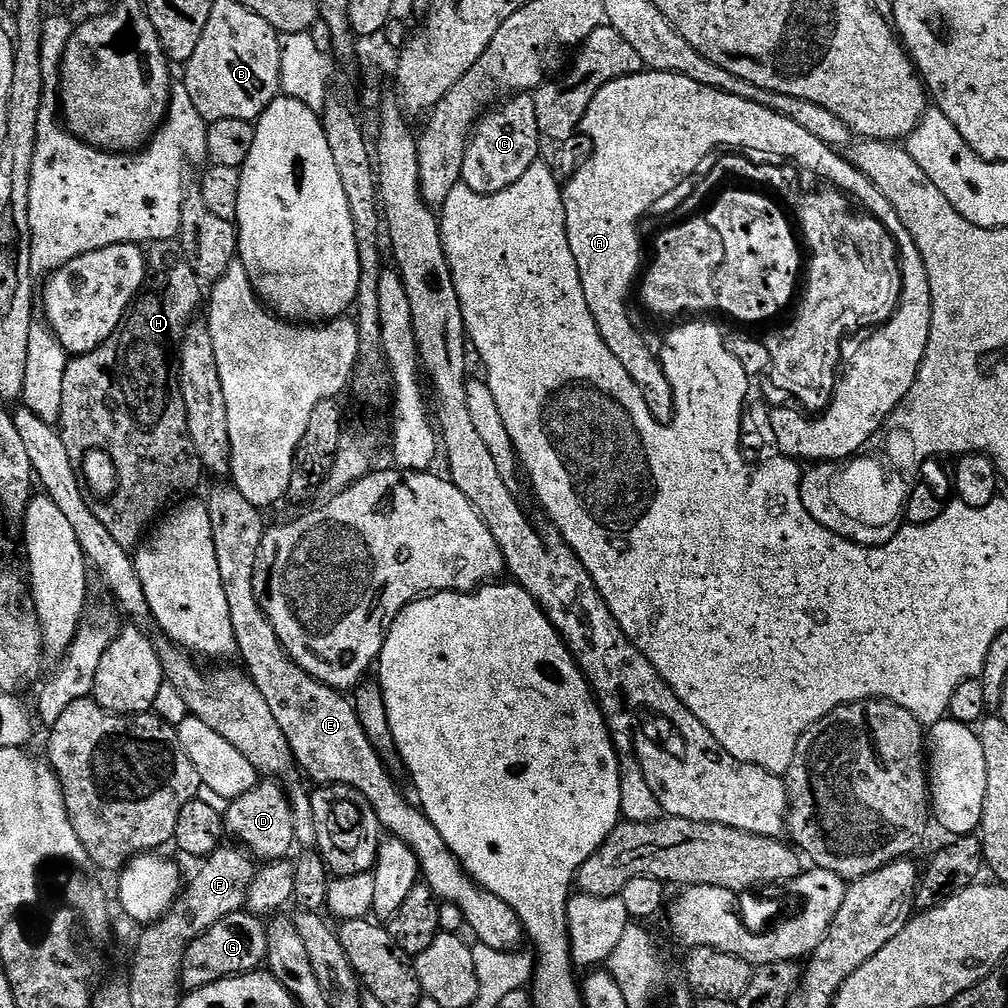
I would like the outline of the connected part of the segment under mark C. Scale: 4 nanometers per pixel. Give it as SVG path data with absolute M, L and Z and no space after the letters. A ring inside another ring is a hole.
M517 94L485 111L480 117L468 142L460 179L470 186L470 190L483 196L498 194L514 186L514 182L518 182L522 174L530 170L534 161L541 159L540 148L542 141L538 130L538 114L534 110L532 96Z

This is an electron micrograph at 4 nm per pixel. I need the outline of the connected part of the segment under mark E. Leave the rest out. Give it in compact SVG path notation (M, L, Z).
M235 486L228 488L216 488L212 492L212 497L207 497L206 503L210 514L210 526L214 534L214 554L218 558L218 574L222 576L222 586L226 594L226 602L230 608L230 626L234 630L234 638L240 651L239 659L244 660L243 667L246 675L251 680L256 692L262 694L266 700L266 706L270 708L270 714L274 722L278 722L278 730L286 734L286 742L292 751L293 761L312 780L317 780L317 785L341 784L347 788L352 788L362 798L368 800L368 805L376 812L376 817L381 829L389 837L396 837L413 851L417 856L417 866L419 875L423 883L427 884L432 895L437 901L445 904L453 904L457 907L459 916L464 920L467 931L472 931L476 935L475 939L481 944L490 946L490 950L499 952L511 952L521 947L520 940L525 939L524 928L520 924L518 914L502 898L490 894L485 888L479 886L471 880L461 868L459 862L454 858L454 854L442 842L442 834L434 830L434 826L424 817L424 813L411 799L400 793L391 776L384 770L385 761L381 759L379 753L368 739L360 725L359 718L353 705L347 700L344 701L339 691L322 682L318 682L313 676L308 676L298 667L276 640L276 635L272 632L272 627L268 624L264 612L260 609L260 603L256 601L256 558L260 555L260 545L263 543L266 531L266 523L262 517L261 509L255 508Z

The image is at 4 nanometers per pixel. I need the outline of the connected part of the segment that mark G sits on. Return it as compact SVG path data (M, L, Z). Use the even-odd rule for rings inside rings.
M247 910L230 914L222 922L210 926L210 930L194 938L180 960L180 983L185 989L205 988L228 976L255 972L267 961L265 921Z

